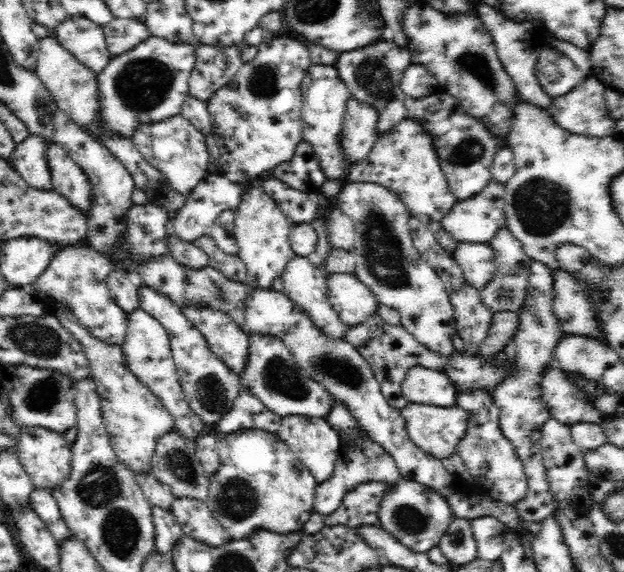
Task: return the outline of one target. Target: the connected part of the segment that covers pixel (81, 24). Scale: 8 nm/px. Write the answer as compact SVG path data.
M68 16L56 25L53 35L86 67L97 74L112 60L103 28L83 16Z

